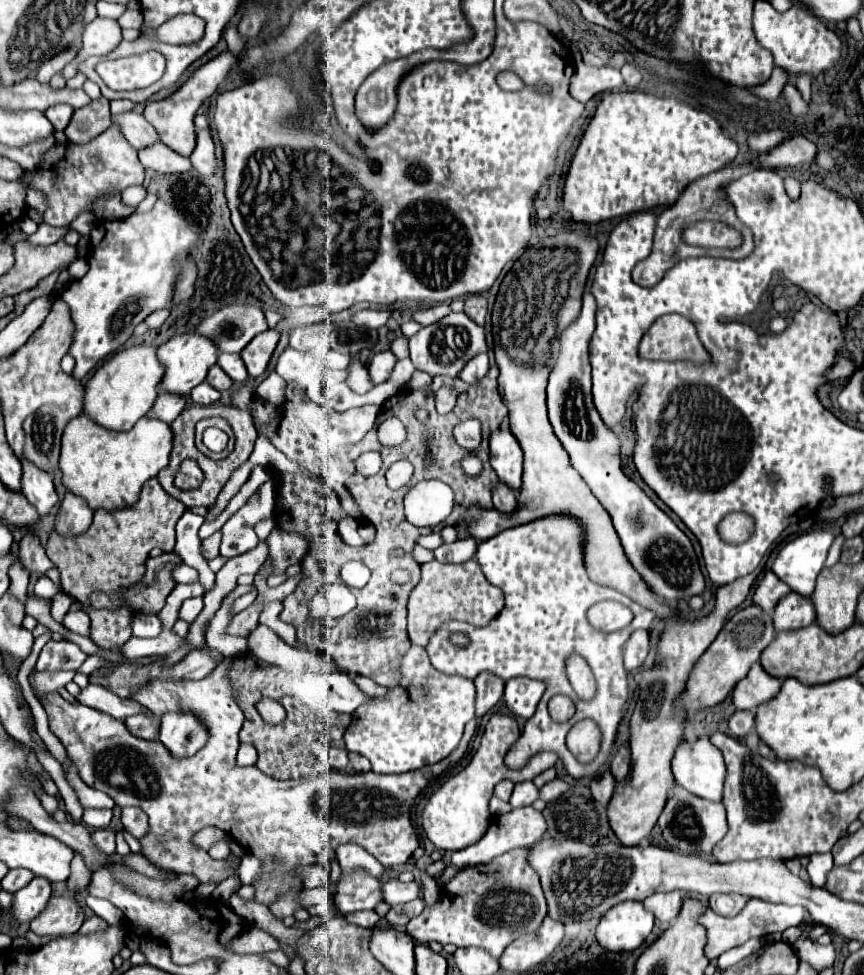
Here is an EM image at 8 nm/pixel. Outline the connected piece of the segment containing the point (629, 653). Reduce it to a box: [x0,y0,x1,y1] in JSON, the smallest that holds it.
[622,629,648,671]

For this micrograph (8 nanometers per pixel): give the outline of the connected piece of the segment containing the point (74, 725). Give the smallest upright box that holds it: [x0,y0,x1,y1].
[38,657,478,905]

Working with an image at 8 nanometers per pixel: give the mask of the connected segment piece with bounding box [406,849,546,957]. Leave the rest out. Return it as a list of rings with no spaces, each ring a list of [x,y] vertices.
[[[514,849],[496,857],[486,865],[462,869],[448,885],[440,889],[440,901],[414,917],[406,931],[418,943],[438,941],[442,945],[454,943],[456,947],[482,947],[500,957],[502,951],[518,937],[534,933],[546,917],[546,899],[540,879],[526,865],[528,849]]]

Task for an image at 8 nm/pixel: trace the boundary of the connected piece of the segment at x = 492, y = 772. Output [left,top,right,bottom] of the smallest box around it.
[422,713,558,851]

